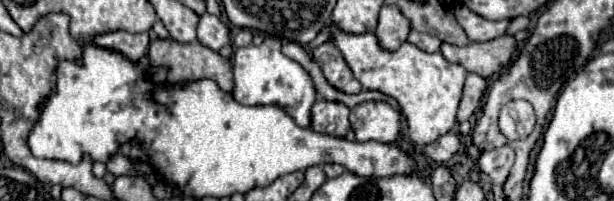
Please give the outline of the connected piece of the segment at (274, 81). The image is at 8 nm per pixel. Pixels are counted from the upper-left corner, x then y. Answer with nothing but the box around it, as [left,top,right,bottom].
[232,37,316,127]

